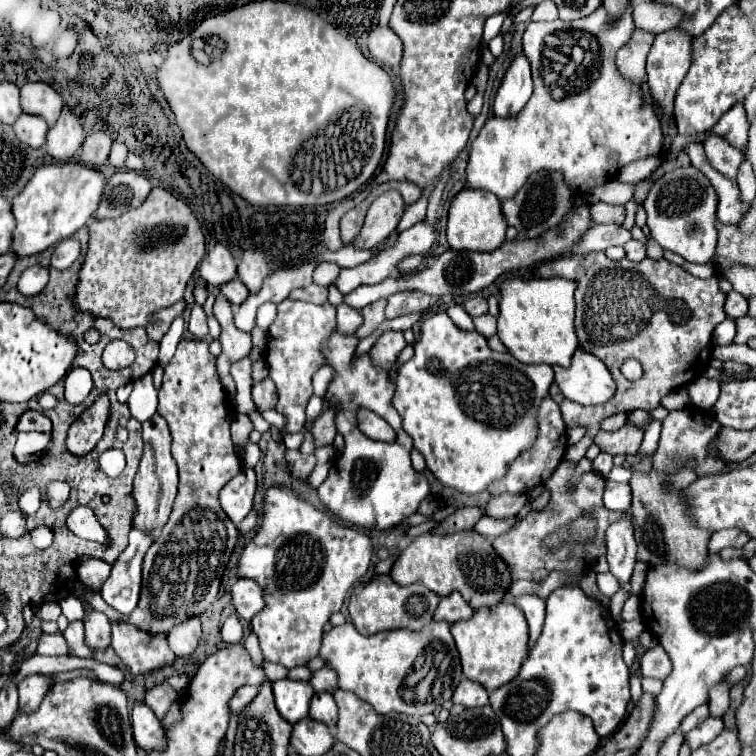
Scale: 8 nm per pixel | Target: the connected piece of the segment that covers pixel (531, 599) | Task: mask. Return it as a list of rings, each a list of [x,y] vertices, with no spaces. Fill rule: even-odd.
[[[521,596],[515,600],[515,604],[525,612],[527,624],[529,624],[529,650],[535,646],[535,642],[541,636],[543,620],[545,620],[545,602],[537,596]]]

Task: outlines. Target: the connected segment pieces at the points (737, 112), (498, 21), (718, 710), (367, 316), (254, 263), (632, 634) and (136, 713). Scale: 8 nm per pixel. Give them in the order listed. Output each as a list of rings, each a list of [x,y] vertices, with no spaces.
[[[743,104],[733,106],[727,114],[721,116],[721,120],[713,126],[711,130],[715,136],[725,138],[731,146],[743,150],[747,144],[747,120],[745,120],[745,110]]]
[[[497,14],[497,16],[488,18],[485,21],[481,44],[483,44],[483,40],[487,40],[488,45],[488,42],[499,34],[499,30],[501,30],[501,24],[503,24],[505,16],[507,16],[507,14]]]
[[[722,680],[709,692],[709,709],[712,717],[723,717],[730,706],[730,687]]]
[[[377,300],[369,306],[365,306],[361,310],[361,316],[363,316],[363,324],[359,326],[359,330],[355,332],[355,336],[361,340],[361,338],[367,338],[371,336],[387,318],[385,318],[385,306],[387,306],[387,300]]]
[[[245,250],[243,252],[243,258],[239,262],[239,268],[237,268],[237,276],[239,280],[249,288],[251,294],[257,294],[263,280],[271,274],[263,254],[255,252],[255,250]]]
[[[638,618],[632,621],[623,621],[619,625],[619,629],[623,639],[633,640],[645,630],[646,624],[642,618]]]
[[[135,702],[131,710],[131,726],[133,726],[133,738],[135,744],[143,752],[163,752],[167,748],[167,736],[157,720],[157,716],[151,712],[151,708],[145,702]]]

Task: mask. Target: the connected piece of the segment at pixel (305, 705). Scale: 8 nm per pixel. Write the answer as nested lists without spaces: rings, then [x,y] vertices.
[[[289,678],[273,682],[275,706],[277,706],[279,714],[291,724],[295,724],[295,722],[299,722],[299,718],[307,716],[313,694],[315,694],[315,690],[309,682],[289,680]]]

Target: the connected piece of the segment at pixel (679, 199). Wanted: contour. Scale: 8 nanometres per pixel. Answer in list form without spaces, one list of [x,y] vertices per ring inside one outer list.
[[[693,166],[665,174],[651,186],[643,202],[651,238],[655,238],[655,242],[663,250],[675,252],[687,262],[695,264],[705,264],[715,256],[717,248],[715,206],[717,206],[717,194],[711,182],[703,174],[699,174],[699,170],[695,170]]]

